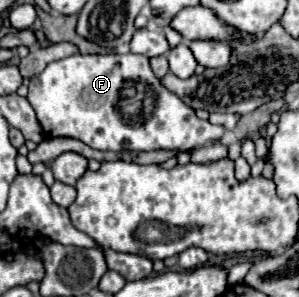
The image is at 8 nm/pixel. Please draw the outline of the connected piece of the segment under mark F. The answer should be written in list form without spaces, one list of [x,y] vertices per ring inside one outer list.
[[[108,52],[108,54],[74,54],[50,62],[44,72],[30,78],[30,96],[26,96],[36,110],[38,122],[46,136],[68,136],[82,140],[94,150],[194,150],[224,136],[222,126],[202,122],[192,108],[188,108],[174,92],[164,88],[162,80],[152,72],[150,58],[134,52]]]

